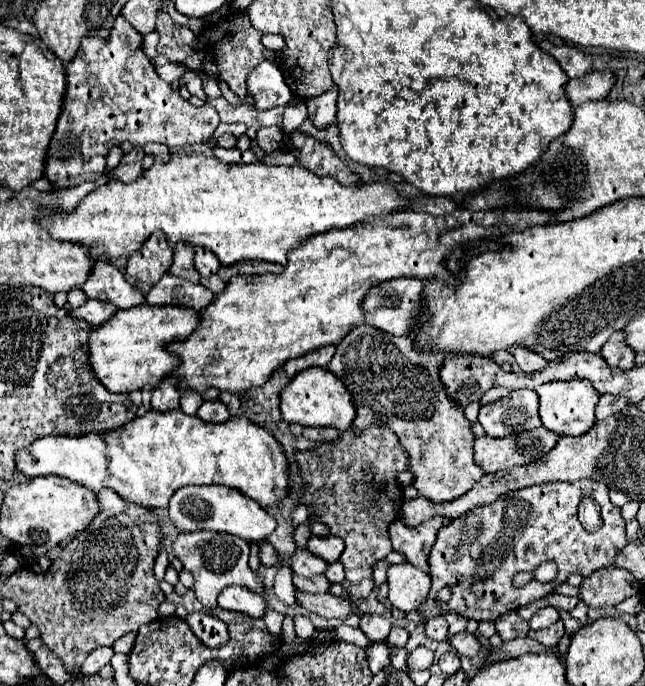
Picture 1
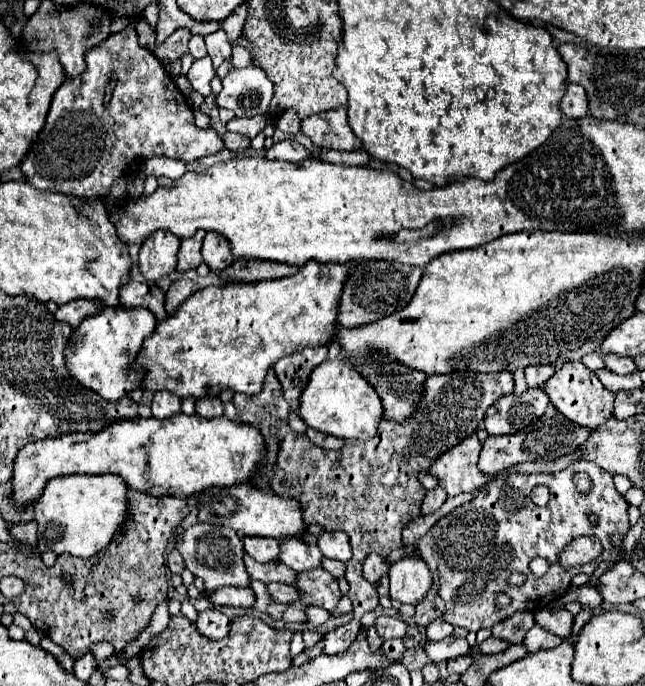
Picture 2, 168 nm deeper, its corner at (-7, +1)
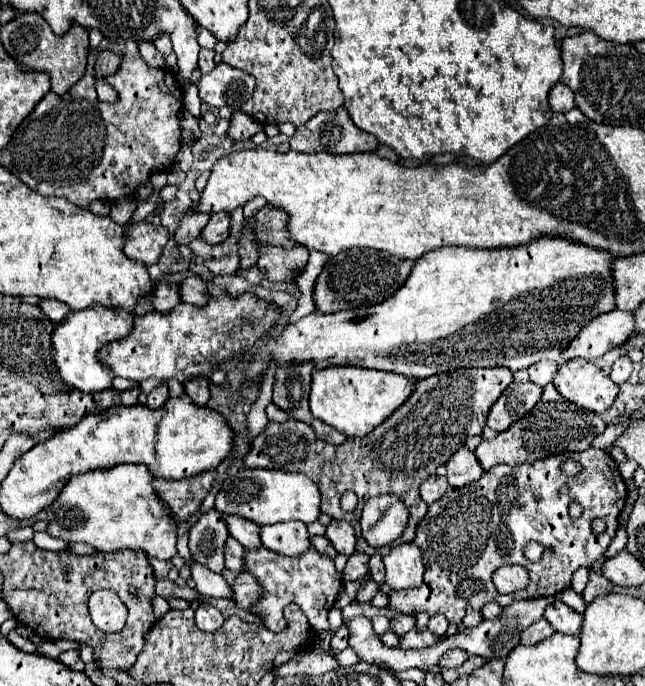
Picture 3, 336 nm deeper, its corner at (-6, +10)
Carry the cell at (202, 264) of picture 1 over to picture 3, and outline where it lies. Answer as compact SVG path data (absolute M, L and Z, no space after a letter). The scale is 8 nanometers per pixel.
M210 214L210 222L202 230L202 238L208 244L222 244L228 238L230 216L228 214Z

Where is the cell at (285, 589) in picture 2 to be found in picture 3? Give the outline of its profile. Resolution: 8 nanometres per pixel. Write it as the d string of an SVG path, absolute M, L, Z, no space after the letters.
M250 572L238 574L236 582L234 582L234 600L240 608L250 608L254 606L254 602L258 602L264 594L264 588L260 584L260 580L256 580Z

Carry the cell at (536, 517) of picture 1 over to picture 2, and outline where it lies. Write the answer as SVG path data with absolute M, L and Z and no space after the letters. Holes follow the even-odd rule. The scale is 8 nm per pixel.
M589 461L573 463L557 473L511 473L507 477L495 477L477 493L475 499L441 517L429 533L421 537L419 557L427 563L433 575L433 585L415 607L415 623L427 627L433 619L441 617L455 627L479 631L481 627L493 627L517 611L535 613L535 609L547 607L565 595L577 573L593 575L601 561L615 559L615 549L609 543L609 535L629 531L627 509L627 501L613 485L613 475ZM581 471L587 473L593 483L587 495L579 493L571 481L573 475ZM537 485L545 485L551 493L547 507L537 507L531 501L531 491ZM587 513L599 515L597 527L591 525ZM581 535L599 539L603 543L603 553L591 563L561 567L557 563L561 551ZM535 557L549 561L549 571L543 577L535 577L529 569L529 563ZM511 571L521 571L527 575L523 587L509 587L507 577ZM497 593L511 597L509 607L495 605Z

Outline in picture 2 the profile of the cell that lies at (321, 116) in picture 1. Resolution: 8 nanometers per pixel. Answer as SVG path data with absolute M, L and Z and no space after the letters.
M347 107L307 117L301 121L301 131L313 141L313 145L323 149L355 151L361 147L361 141L347 123Z

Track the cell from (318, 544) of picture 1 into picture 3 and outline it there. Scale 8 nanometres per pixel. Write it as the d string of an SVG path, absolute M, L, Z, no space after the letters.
M332 520L326 528L326 538L332 542L336 552L344 556L352 556L356 546L356 536L352 526L346 520Z

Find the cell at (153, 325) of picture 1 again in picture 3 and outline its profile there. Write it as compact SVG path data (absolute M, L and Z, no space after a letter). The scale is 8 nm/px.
M88 306L78 312L68 312L68 316L56 326L52 334L54 344L54 358L56 366L60 370L60 378L64 378L66 384L82 390L82 392L102 392L112 388L112 370L100 362L98 352L108 346L112 340L126 338L134 328L134 314L122 308L106 308L106 306Z

